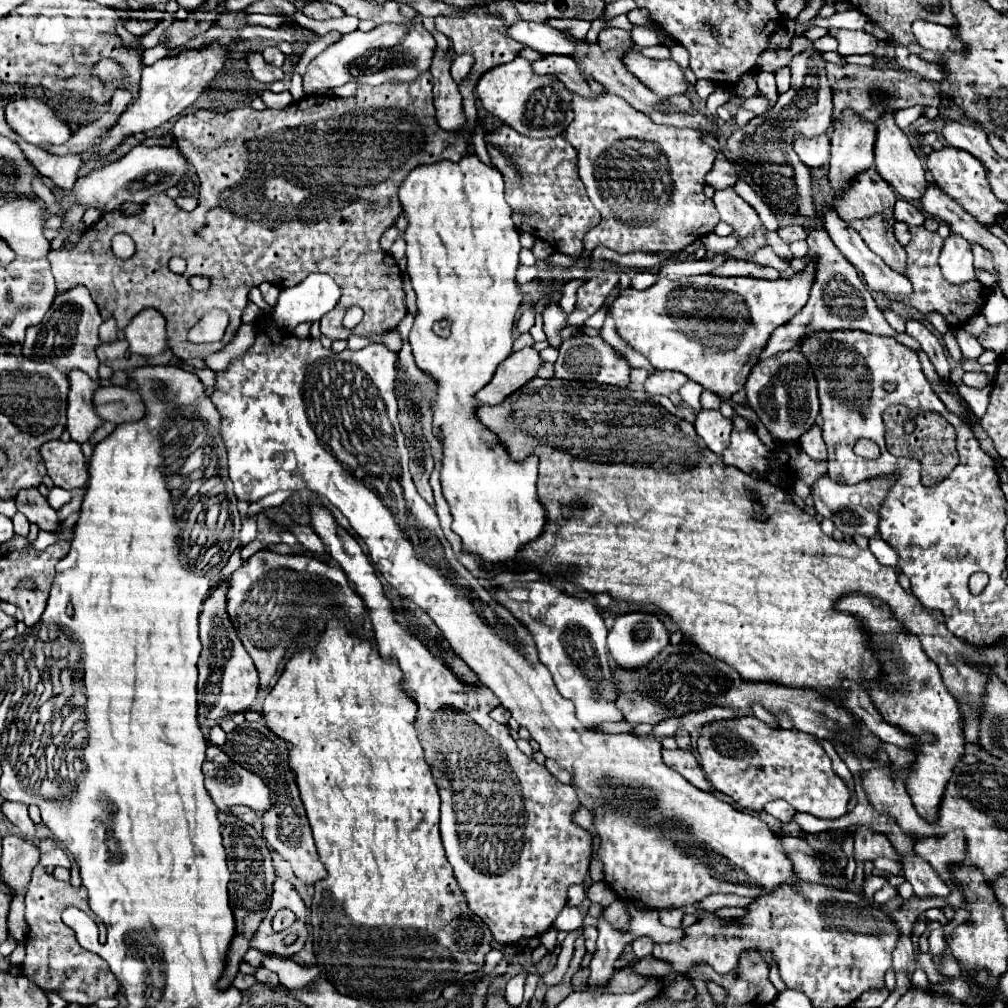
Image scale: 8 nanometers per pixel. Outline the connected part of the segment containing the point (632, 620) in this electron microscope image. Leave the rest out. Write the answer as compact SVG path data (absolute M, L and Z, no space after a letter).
M651 612L617 616L607 636L611 656L623 668L637 668L651 662L669 644L669 630Z

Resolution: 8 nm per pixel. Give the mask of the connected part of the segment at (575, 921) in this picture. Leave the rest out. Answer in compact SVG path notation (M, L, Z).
M565 906L559 913L553 926L558 930L571 932L576 930L582 924L582 916L578 908L574 906Z

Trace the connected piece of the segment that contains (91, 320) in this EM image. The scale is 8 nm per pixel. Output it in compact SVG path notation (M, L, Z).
M71 288L69 292L57 294L43 322L27 330L27 338L23 342L23 356L31 360L47 360L49 364L55 364L61 372L83 370L99 386L105 386L105 382L101 382L97 376L99 358L95 354L95 348L99 346L99 326L101 314L91 300L87 288Z

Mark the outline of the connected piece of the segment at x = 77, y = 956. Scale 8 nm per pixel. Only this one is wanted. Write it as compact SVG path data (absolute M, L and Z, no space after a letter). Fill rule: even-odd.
M37 864L37 868L31 874L31 882L27 884L25 892L25 920L27 920L27 938L25 938L25 962L23 962L23 974L33 980L39 988L45 992L57 992L67 1002L79 1002L81 1006L95 1004L99 998L115 996L121 988L119 980L115 980L113 972L107 968L107 964L101 960L99 954L93 954L75 940L75 932L63 924L61 912L67 906L77 906L83 912L87 912L93 920L97 918L89 904L87 904L87 890L73 888L69 882L55 880L51 874L45 872L43 864Z

